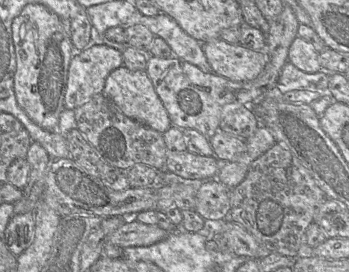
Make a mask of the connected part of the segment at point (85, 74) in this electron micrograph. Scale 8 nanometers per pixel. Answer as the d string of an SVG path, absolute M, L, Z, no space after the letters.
M95 40L82 51L76 51L70 61L68 70L64 107L74 110L93 96L102 94L107 76L122 65L122 53L101 43L99 40Z

